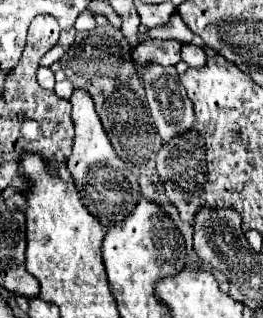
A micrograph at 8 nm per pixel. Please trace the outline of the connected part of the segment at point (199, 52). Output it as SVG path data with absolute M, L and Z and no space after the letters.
M184 44L182 46L182 60L188 64L188 66L204 66L206 62L206 54L200 46L194 46L194 44Z

